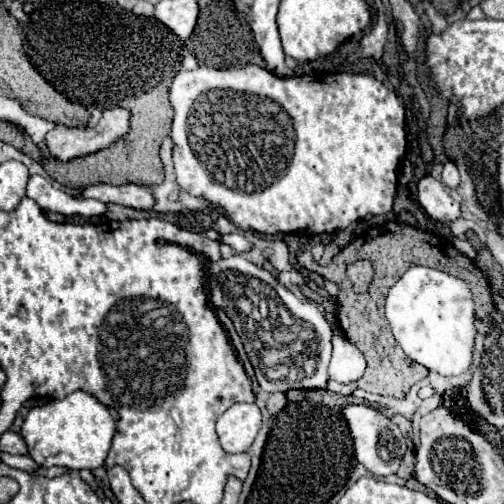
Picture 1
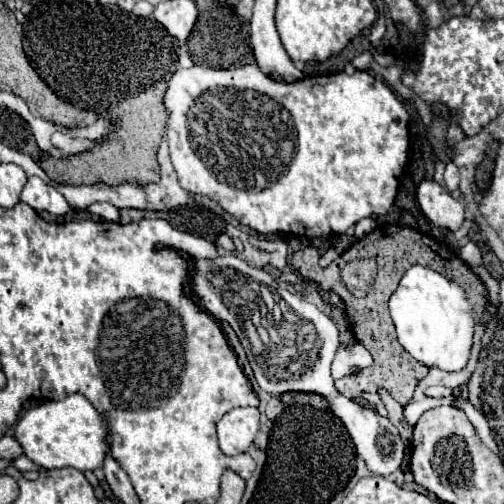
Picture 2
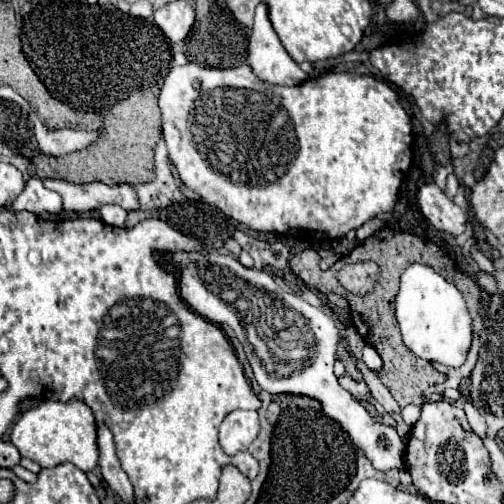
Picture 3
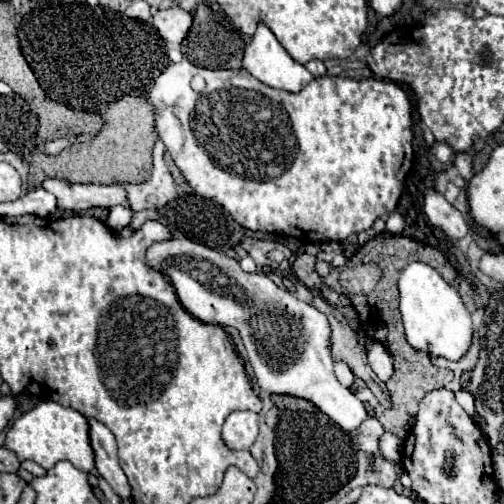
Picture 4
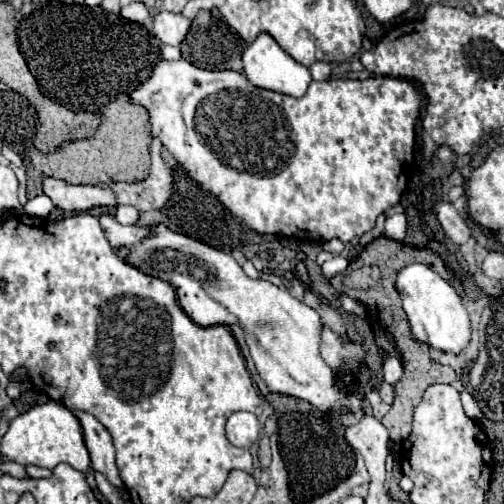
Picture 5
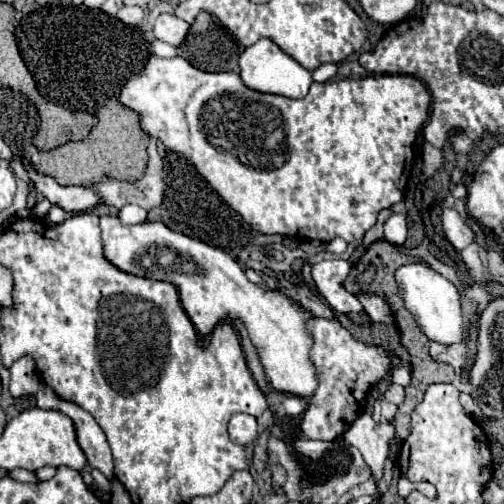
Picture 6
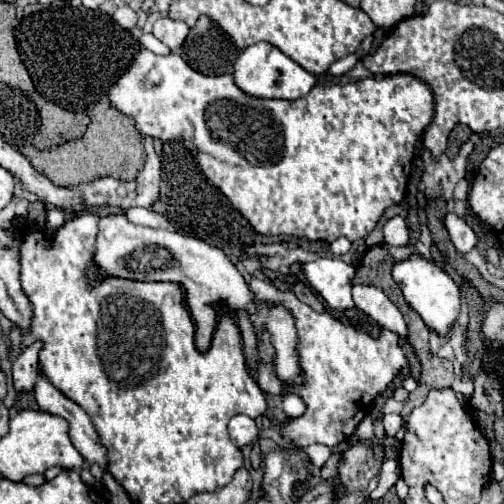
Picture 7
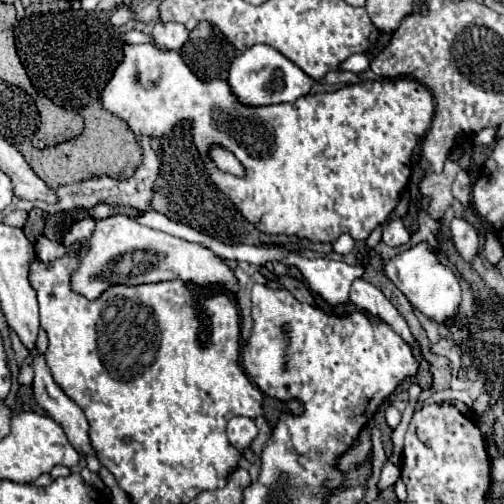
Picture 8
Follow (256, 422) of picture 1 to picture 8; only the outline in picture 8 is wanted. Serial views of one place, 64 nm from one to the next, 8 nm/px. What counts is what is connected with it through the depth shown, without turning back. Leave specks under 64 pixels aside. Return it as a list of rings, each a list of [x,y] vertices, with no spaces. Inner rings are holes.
[[[236,416],[236,418],[232,418],[232,420],[228,422],[226,432],[228,432],[230,444],[232,444],[236,450],[244,450],[244,448],[248,448],[250,442],[256,438],[258,428],[256,428],[256,424],[254,424],[252,418]]]

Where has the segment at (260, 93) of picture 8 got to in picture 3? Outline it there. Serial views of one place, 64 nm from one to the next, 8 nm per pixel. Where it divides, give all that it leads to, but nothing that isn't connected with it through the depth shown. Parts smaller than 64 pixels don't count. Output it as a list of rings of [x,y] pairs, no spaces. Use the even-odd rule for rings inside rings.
[[[264,4],[256,8],[254,28],[248,42],[248,66],[260,80],[278,86],[298,86],[310,78],[284,50],[268,20]]]

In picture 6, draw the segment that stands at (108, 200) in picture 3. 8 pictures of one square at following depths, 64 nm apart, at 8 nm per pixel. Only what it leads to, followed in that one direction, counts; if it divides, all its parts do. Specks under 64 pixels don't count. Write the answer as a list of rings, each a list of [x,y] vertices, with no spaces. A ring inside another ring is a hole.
[[[20,160],[36,192],[40,192],[50,204],[60,206],[66,212],[86,212],[100,204],[100,198],[84,186],[60,186],[54,178],[36,172],[28,160]]]

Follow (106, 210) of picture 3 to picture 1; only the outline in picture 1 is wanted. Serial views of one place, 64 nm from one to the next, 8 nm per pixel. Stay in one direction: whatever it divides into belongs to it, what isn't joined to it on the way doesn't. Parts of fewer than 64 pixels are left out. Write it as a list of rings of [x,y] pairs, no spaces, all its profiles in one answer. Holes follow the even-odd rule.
[[[30,176],[26,186],[26,196],[32,198],[42,210],[52,210],[64,216],[80,214],[80,216],[104,216],[106,204],[98,200],[76,200],[68,196],[64,190],[52,186],[42,176]]]

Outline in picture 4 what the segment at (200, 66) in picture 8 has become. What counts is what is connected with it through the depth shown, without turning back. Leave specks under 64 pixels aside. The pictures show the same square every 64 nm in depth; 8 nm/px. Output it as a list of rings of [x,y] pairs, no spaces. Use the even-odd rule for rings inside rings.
[[[198,4],[192,28],[190,28],[188,36],[182,42],[182,52],[192,64],[202,66],[202,68],[212,68],[212,70],[214,68],[228,68],[228,70],[236,68],[238,70],[238,68],[242,68],[244,46],[246,46],[244,36],[240,38],[238,30],[232,26],[232,22],[224,14],[212,10],[206,4]]]

